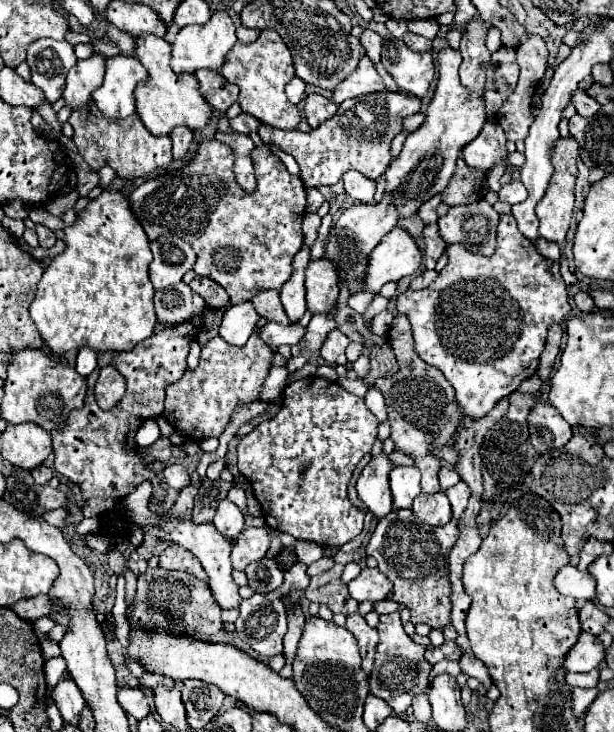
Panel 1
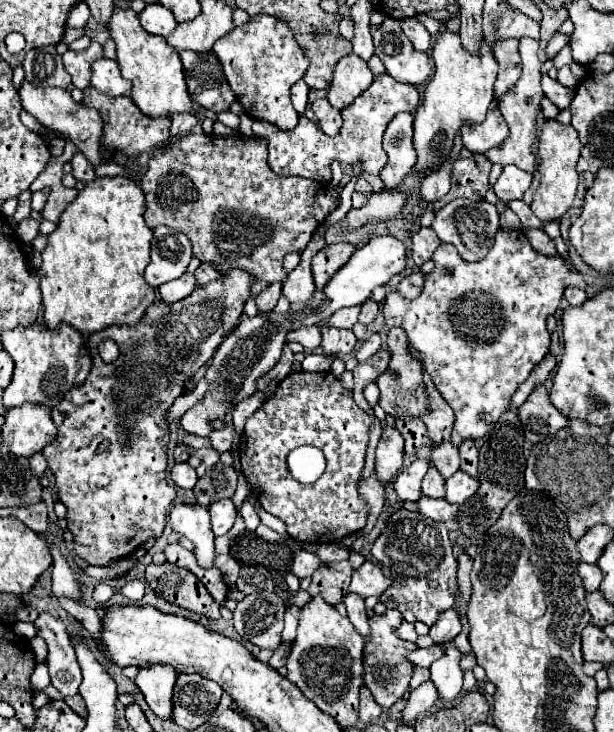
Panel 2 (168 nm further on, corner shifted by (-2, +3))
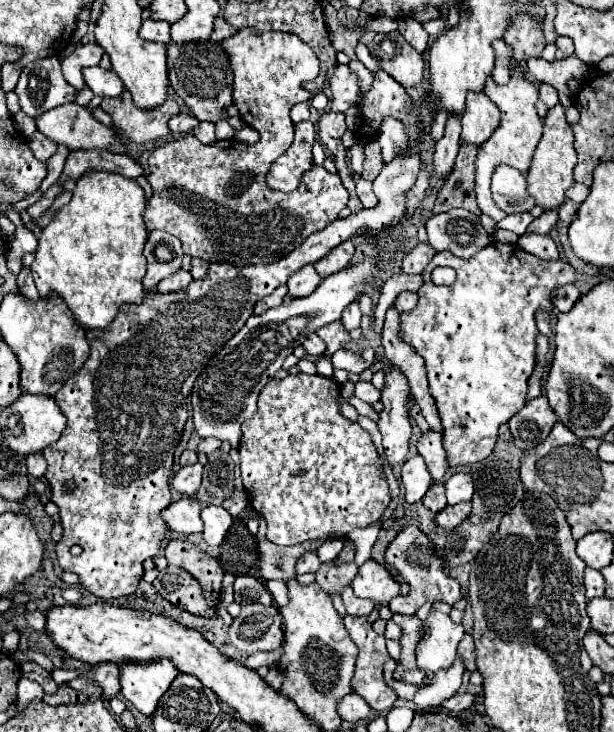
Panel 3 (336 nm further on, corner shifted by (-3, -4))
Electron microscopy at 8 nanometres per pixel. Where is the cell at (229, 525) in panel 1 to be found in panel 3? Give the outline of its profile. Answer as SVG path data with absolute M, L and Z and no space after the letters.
M208 505L202 509L202 521L204 521L204 531L202 531L204 541L210 547L218 547L232 525L230 513L220 505Z

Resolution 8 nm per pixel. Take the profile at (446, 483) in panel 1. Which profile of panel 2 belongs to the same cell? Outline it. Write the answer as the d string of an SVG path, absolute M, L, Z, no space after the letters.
M441 444L433 446L431 450L431 464L441 472L441 476L447 480L459 470L459 452L453 444Z

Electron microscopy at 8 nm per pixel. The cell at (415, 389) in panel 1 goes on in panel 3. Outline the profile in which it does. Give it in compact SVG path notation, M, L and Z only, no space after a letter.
M434 483L428 493L422 499L424 507L430 509L432 513L440 513L448 503L446 503L446 495L444 495L444 485L442 483Z

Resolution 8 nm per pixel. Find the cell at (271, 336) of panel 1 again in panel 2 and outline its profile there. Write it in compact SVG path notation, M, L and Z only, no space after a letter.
M303 326L287 332L287 342L299 342L305 346L305 350L315 350L321 342L321 332L317 326Z

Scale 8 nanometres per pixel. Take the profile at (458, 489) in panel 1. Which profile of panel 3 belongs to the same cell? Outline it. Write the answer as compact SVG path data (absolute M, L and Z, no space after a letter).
M454 473L446 481L448 505L456 505L460 501L470 501L472 493L474 493L474 485L472 485L472 477L468 473Z

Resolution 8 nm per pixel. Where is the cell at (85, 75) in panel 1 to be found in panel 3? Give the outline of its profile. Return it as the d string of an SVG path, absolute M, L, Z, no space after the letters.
M86 43L86 45L78 45L64 61L62 61L62 71L66 81L76 87L78 91L86 87L84 79L82 79L82 69L84 67L94 67L100 63L104 51L100 45L96 43Z

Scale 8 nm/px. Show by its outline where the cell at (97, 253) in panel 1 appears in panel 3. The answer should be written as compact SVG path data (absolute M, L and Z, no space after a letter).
M110 171L84 173L76 181L70 203L54 213L50 225L46 225L42 229L42 235L38 237L38 247L30 269L40 295L42 297L50 295L50 291L58 293L66 301L66 305L74 311L76 321L86 329L102 329L108 323L112 323L120 305L140 303L144 297L142 279L146 275L146 257L142 249L148 237L146 225L142 221L144 207L146 207L144 191L134 179Z

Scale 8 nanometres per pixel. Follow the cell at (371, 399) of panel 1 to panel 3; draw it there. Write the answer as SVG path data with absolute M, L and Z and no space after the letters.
M358 381L354 387L356 387L356 389L354 389L354 395L356 395L358 399L362 399L362 401L366 401L366 403L376 403L376 401L380 401L380 391L378 391L372 383L368 383L368 381Z

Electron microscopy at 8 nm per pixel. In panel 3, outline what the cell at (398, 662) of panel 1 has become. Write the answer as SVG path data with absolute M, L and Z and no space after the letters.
M346 615L344 617L344 627L350 633L352 643L356 643L358 647L358 657L356 657L356 671L352 677L352 691L356 695L360 695L372 709L376 711L390 711L394 701L396 701L396 693L384 683L384 675L382 675L382 665L390 659L388 651L386 651L386 639L384 635L378 635L372 625L368 623L366 617L354 617L354 615Z

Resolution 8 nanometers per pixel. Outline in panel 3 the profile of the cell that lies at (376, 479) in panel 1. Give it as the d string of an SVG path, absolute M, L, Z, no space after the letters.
M392 367L386 373L382 399L380 399L384 409L378 413L382 445L390 465L398 465L406 461L408 439L412 433L412 425L408 417L408 397L410 397L408 379L404 379L398 367Z

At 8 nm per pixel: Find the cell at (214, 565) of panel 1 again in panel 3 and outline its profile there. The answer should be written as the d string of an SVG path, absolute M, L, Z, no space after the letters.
M182 497L180 501L172 501L164 511L160 511L166 525L182 535L202 533L202 519L200 519L200 501L194 497Z

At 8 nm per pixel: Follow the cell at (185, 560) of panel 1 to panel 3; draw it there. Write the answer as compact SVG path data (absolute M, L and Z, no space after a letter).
M172 539L166 545L164 555L166 555L168 563L192 573L192 577L202 585L204 597L210 607L214 607L218 603L224 571L212 553L204 551L202 547L190 543L186 539Z

